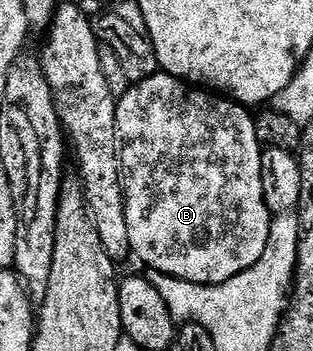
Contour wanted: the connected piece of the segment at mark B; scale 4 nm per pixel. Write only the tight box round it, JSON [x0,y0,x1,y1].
[115,71,273,284]

